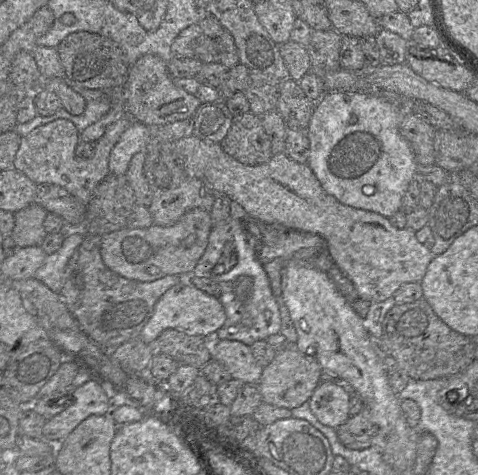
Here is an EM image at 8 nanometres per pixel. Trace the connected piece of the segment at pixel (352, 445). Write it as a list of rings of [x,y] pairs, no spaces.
[[[365,411],[348,420],[336,428],[339,441],[348,449],[363,450],[373,445],[375,425],[370,421]]]

